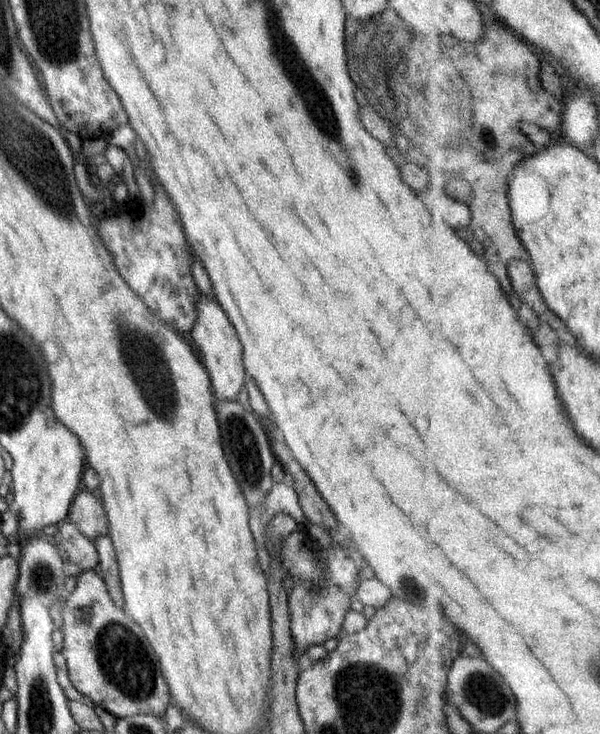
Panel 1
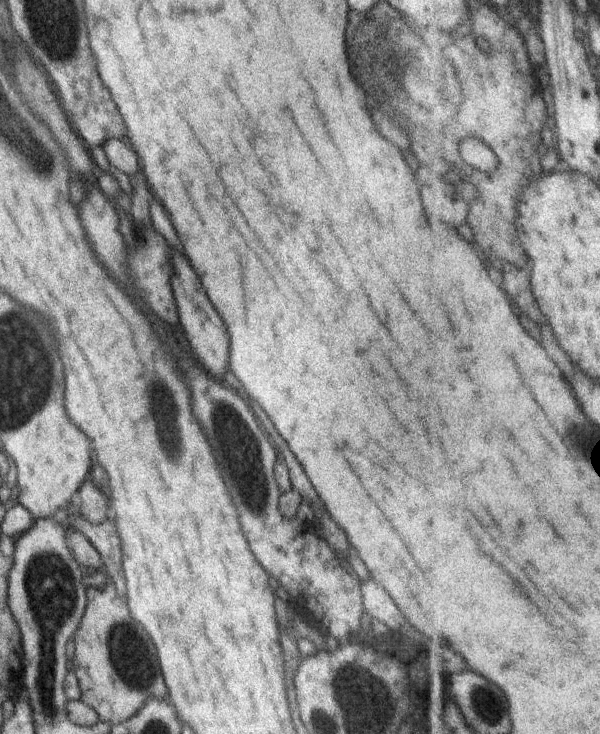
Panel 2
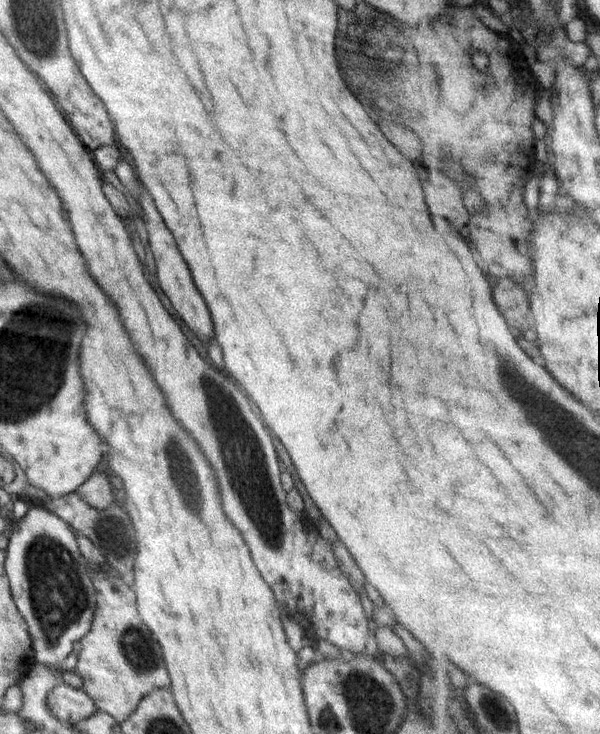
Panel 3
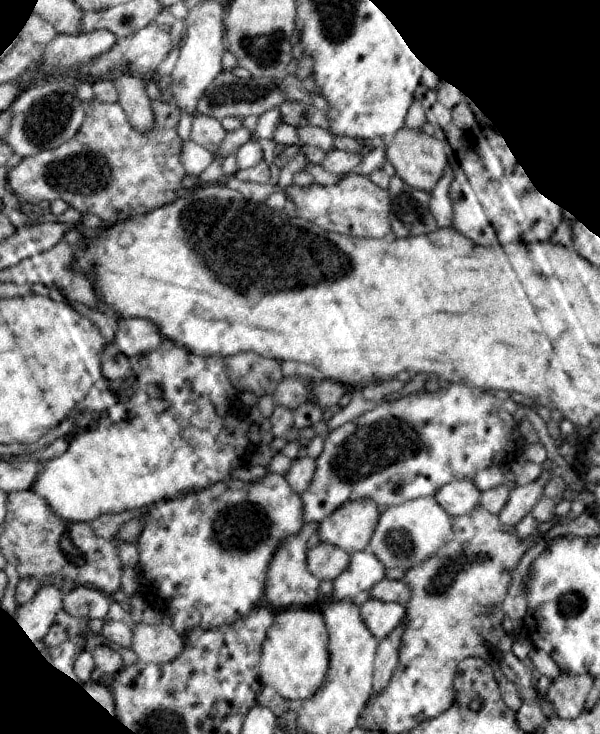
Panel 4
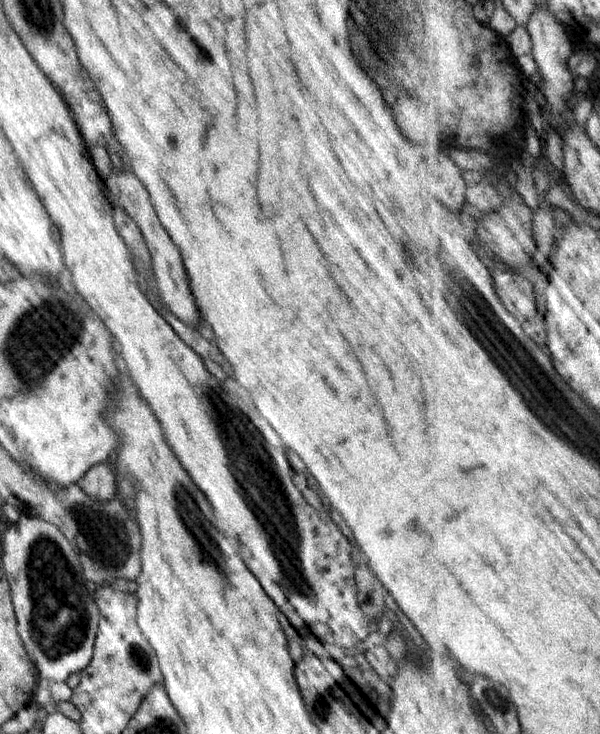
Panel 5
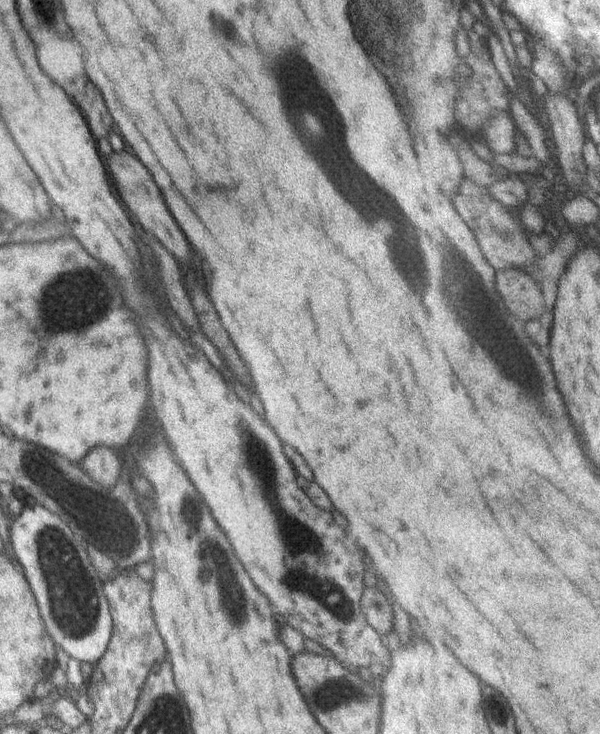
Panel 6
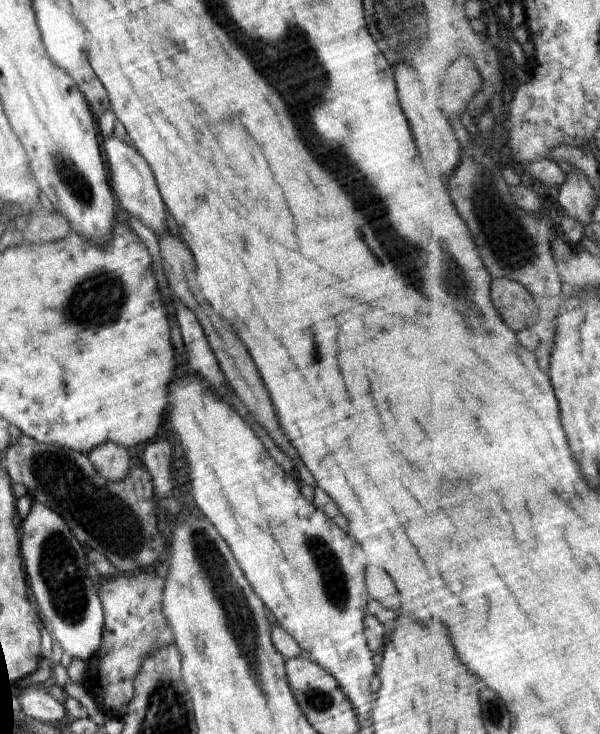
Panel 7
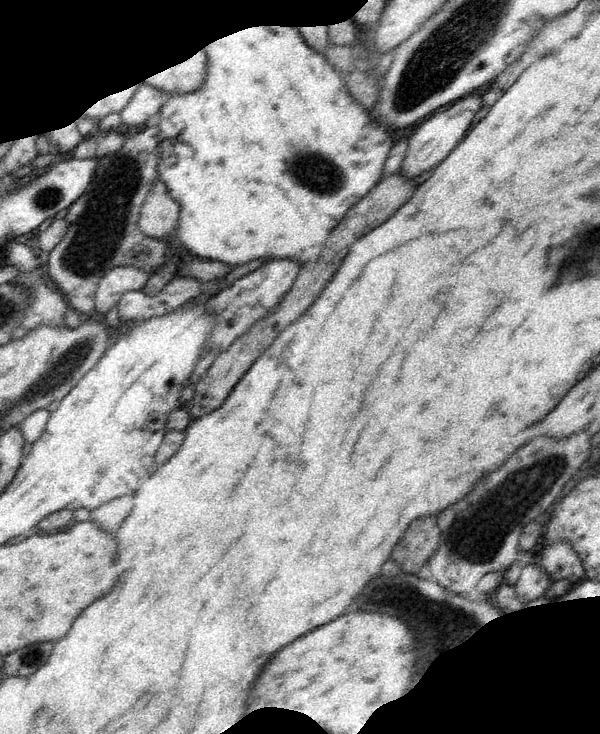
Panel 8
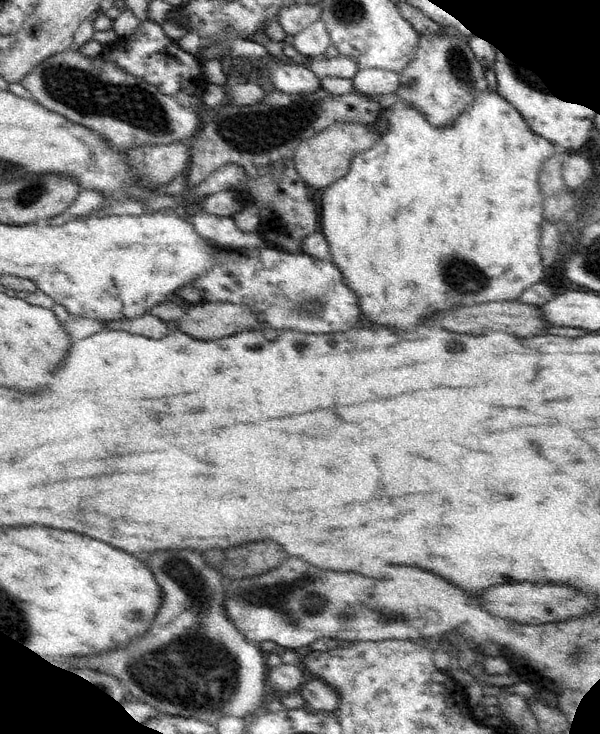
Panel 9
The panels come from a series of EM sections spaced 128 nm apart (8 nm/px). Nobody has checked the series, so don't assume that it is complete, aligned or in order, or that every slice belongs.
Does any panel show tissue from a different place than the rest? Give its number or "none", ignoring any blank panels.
4

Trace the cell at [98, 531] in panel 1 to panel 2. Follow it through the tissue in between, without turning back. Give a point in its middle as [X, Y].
[94, 506]

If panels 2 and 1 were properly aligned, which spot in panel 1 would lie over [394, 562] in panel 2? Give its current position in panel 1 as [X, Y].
[391, 562]

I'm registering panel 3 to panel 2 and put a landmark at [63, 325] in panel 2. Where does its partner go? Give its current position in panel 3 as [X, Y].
[71, 327]

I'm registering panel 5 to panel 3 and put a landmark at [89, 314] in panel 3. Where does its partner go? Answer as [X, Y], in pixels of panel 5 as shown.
[81, 324]

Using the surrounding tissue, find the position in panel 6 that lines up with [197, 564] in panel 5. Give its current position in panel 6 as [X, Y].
[195, 557]

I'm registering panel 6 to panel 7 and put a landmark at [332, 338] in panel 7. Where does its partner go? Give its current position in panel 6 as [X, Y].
[336, 341]

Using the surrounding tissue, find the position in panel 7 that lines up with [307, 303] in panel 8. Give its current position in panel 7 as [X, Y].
[241, 340]

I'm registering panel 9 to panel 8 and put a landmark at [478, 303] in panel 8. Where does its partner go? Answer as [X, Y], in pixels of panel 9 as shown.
[468, 454]

